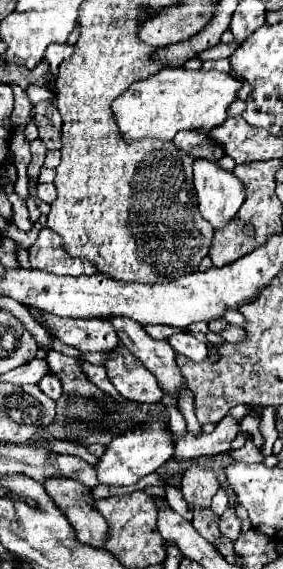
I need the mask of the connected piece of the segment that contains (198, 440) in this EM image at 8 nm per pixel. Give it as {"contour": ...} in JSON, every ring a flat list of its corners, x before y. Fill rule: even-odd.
{"contour":[[225,416,211,434,185,432,183,436,177,436,175,432,169,432,173,440,173,450,175,450,173,458,175,460,193,460,199,456,225,454,229,452,231,442,237,436,237,432,239,432,239,420,231,416]]}

